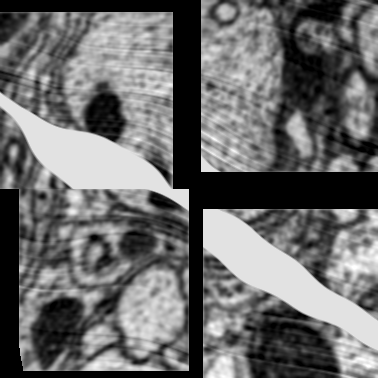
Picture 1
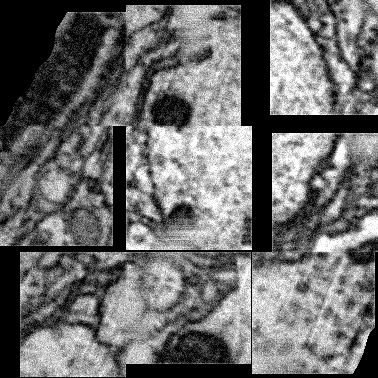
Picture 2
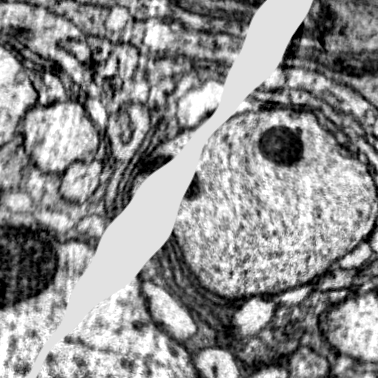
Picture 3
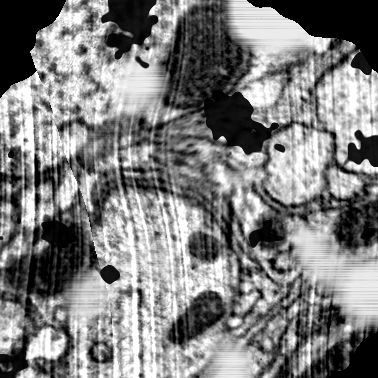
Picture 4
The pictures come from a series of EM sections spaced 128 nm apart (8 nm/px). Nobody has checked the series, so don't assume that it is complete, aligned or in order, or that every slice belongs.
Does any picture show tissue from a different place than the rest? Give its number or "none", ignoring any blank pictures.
none

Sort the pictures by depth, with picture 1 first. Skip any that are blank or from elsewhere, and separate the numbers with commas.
1, 4, 3, 2

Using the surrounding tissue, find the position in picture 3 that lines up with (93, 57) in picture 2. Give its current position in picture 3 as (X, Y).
(317, 40)

